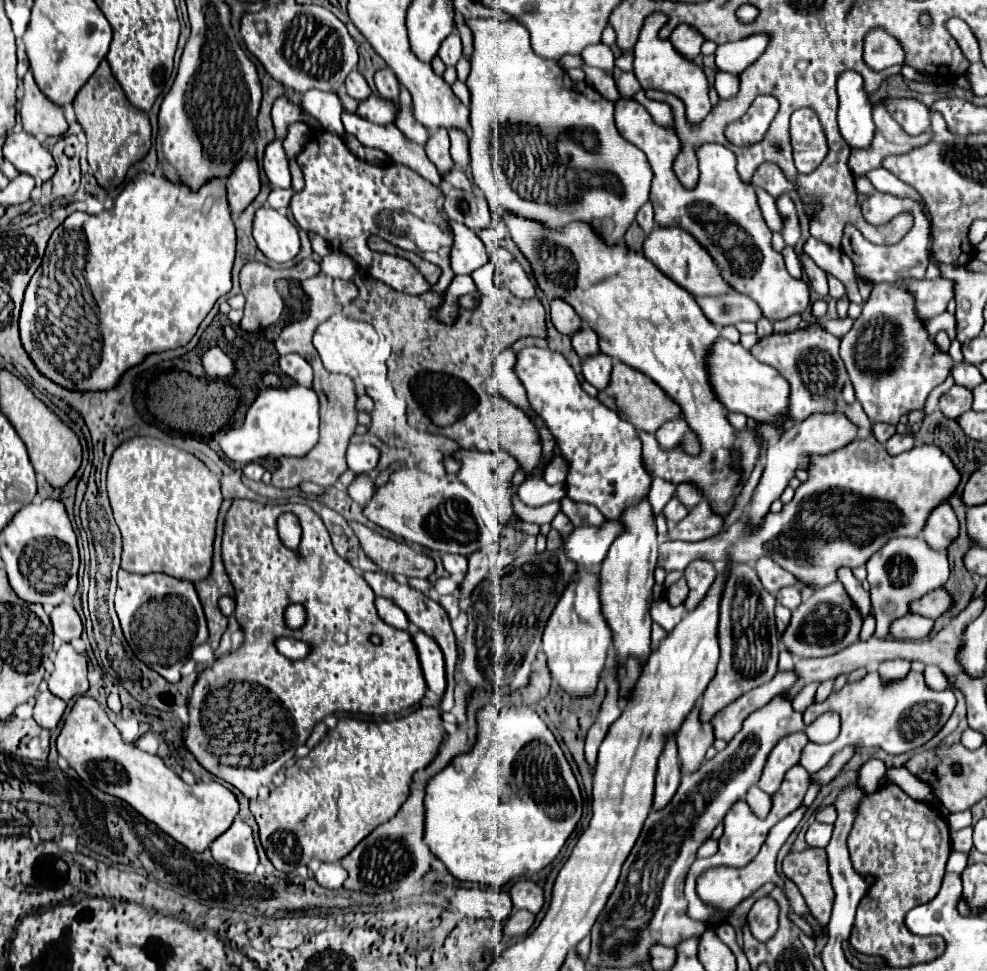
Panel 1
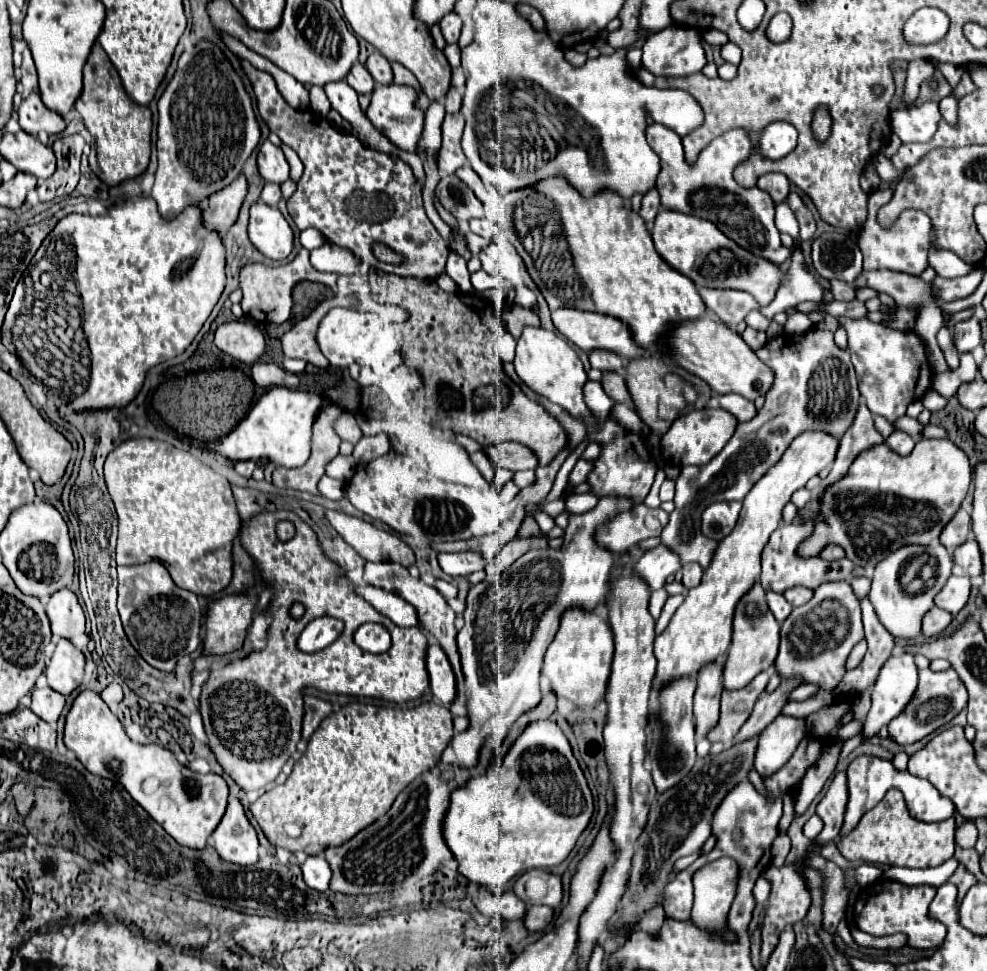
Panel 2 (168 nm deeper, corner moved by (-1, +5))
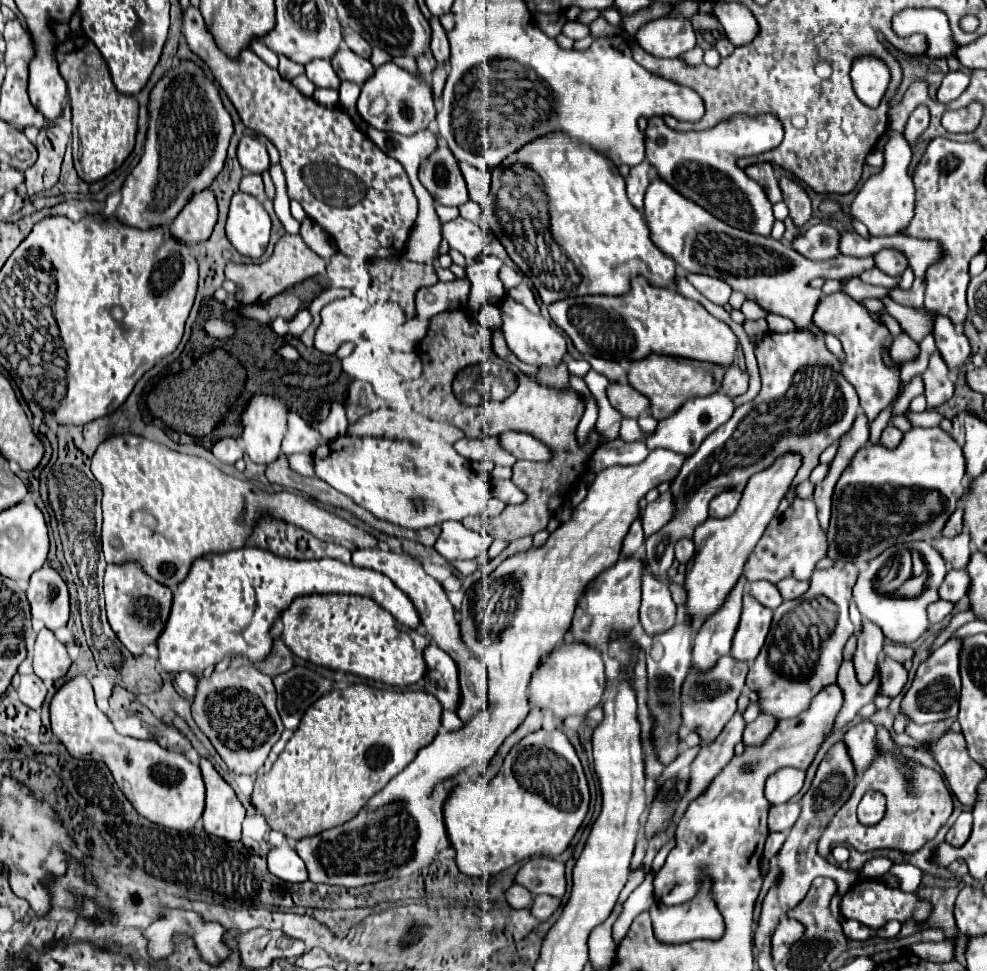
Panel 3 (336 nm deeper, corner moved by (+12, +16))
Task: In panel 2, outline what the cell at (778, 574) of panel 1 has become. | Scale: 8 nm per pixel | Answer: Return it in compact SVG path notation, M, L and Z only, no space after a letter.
M794 521L792 525L782 525L778 531L772 533L764 553L762 553L762 573L760 573L760 585L764 591L774 591L774 593L784 593L790 587L802 585L808 589L816 589L822 583L828 581L840 581L848 579L854 563L850 559L836 559L836 561L826 561L820 555L816 557L802 557L798 555L798 545L806 541L814 533L814 521Z

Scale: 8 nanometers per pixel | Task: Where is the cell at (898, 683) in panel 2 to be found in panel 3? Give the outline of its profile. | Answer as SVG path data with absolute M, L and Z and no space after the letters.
M883 656L877 664L877 674L879 674L879 694L895 698L901 694L901 690L907 684L907 670L903 668L901 662Z

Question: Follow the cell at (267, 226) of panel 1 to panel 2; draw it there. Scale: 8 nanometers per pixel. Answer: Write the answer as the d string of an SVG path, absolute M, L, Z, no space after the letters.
M256 201L250 207L248 237L252 245L272 261L286 259L292 253L292 229L278 207Z

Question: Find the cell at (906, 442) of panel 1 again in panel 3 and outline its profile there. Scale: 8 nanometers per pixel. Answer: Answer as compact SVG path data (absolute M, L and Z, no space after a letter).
M887 426L885 430L883 430L883 434L881 434L881 444L883 446L887 446L887 448L895 448L899 442L901 442L901 438L903 438L903 432L899 430L899 428L895 428L895 426Z

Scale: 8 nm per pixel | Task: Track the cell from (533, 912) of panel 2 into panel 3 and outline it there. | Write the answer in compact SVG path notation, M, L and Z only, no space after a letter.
M539 894L539 896L533 896L533 902L531 902L531 916L535 916L537 920L547 920L553 912L555 912L555 908L559 906L559 900L557 898L553 898L553 896L543 896L543 894Z

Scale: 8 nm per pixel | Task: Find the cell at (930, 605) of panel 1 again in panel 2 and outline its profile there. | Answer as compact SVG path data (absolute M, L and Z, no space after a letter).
M952 575L948 579L948 583L944 585L944 589L936 595L936 605L944 611L950 611L952 615L956 615L960 609L966 607L968 603L968 595L970 595L970 579L968 577L956 577Z

